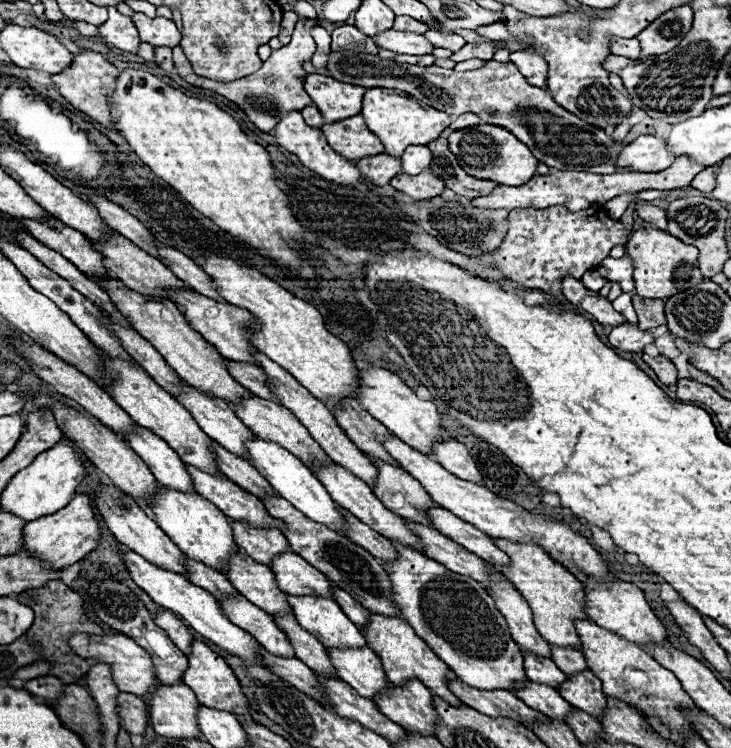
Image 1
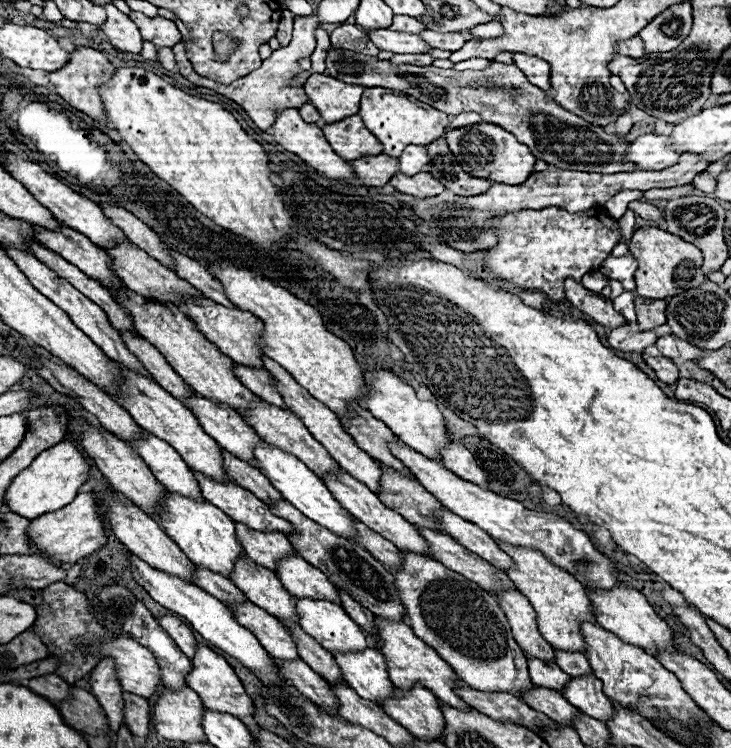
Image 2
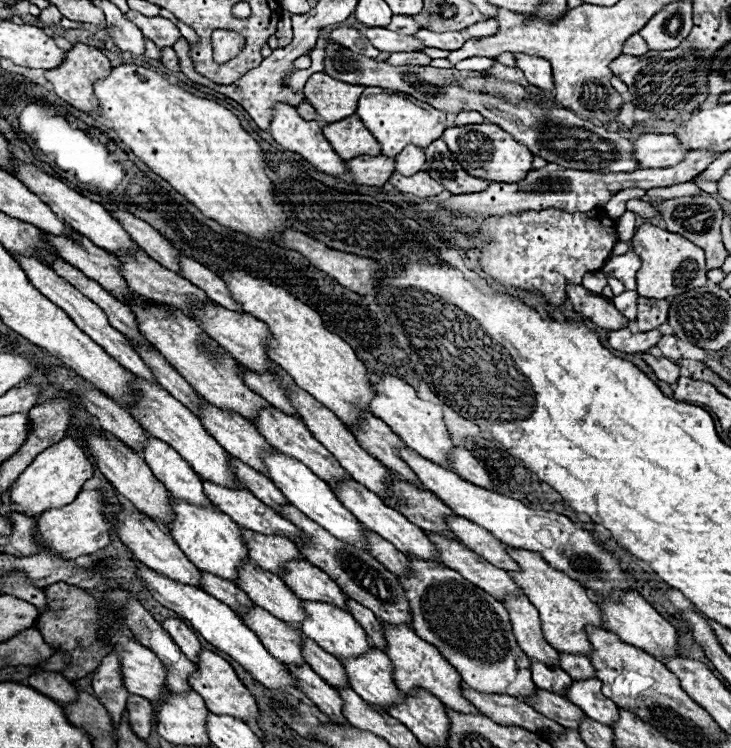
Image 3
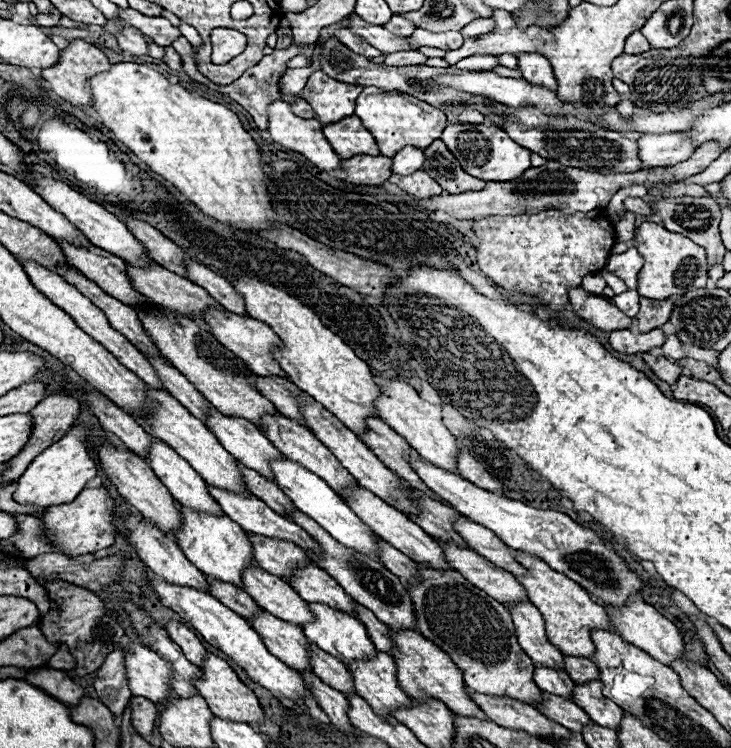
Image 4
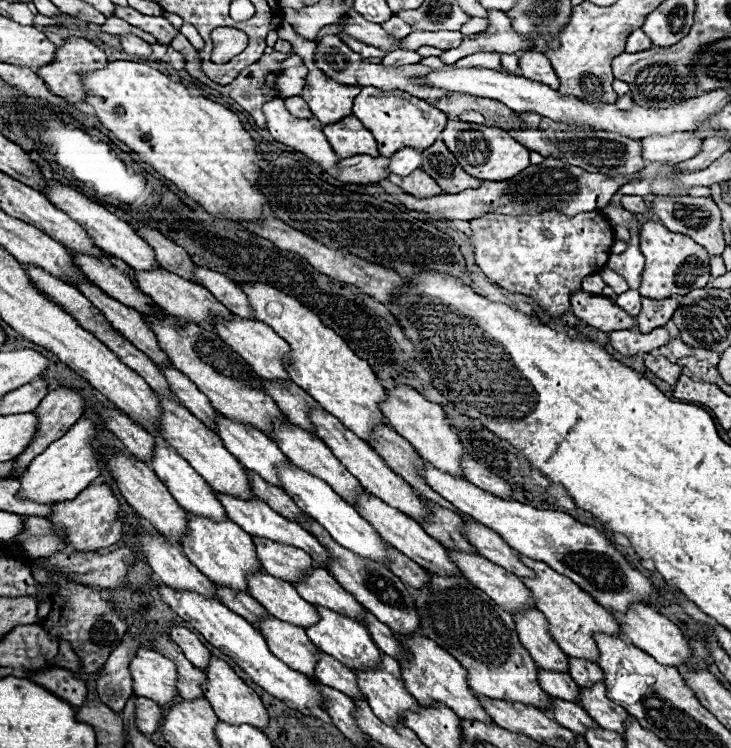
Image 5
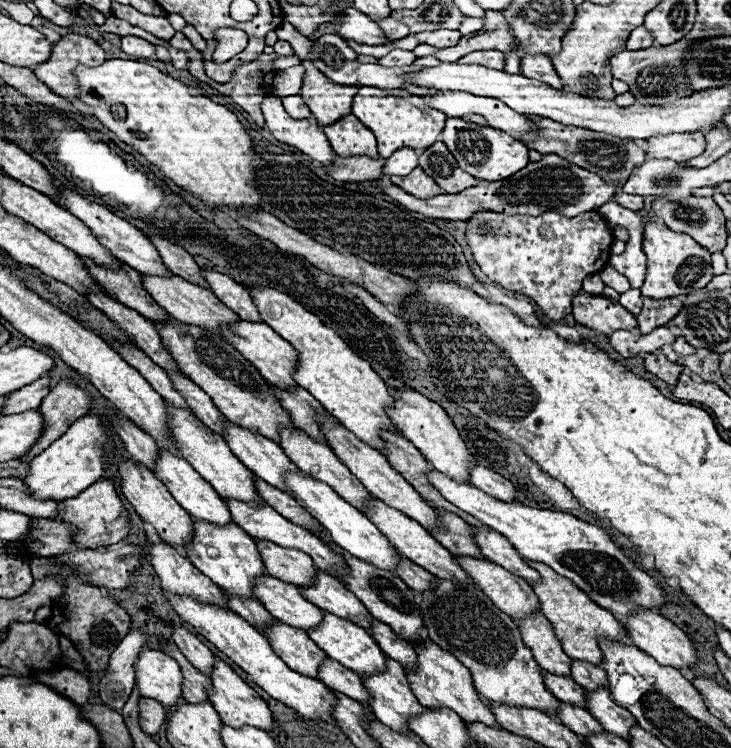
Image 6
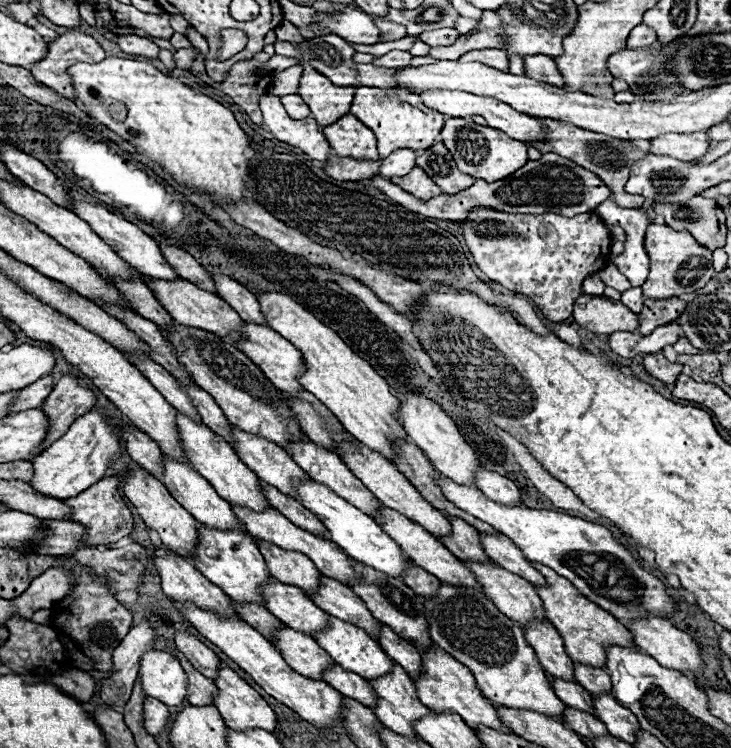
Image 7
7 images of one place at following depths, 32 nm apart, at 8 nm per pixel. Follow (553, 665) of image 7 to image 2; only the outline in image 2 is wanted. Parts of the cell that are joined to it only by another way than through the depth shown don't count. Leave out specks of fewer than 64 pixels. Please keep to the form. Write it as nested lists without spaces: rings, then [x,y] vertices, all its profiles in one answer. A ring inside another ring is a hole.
[[[502,592],[498,598],[498,604],[504,606],[504,612],[508,616],[508,622],[512,626],[512,634],[518,642],[518,646],[532,658],[554,662],[556,652],[554,648],[542,638],[536,622],[536,610],[528,602],[526,596],[520,592]]]

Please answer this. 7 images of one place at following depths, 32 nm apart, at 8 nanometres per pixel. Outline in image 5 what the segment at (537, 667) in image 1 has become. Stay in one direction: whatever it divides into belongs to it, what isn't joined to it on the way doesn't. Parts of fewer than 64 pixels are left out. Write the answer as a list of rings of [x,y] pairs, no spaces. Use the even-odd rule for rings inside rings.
[[[538,670],[538,678],[542,688],[560,700],[566,702],[580,702],[580,686],[568,676],[568,674],[558,674],[558,672],[548,672],[548,670]]]

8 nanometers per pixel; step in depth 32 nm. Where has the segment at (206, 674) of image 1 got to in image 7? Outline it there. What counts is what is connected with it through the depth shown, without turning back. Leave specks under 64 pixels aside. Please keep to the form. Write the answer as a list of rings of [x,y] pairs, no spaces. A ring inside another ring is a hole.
[[[220,664],[220,672],[214,682],[220,692],[214,700],[214,706],[220,710],[228,728],[236,732],[242,732],[248,728],[274,732],[276,728],[274,710],[234,670],[230,670],[226,664]]]

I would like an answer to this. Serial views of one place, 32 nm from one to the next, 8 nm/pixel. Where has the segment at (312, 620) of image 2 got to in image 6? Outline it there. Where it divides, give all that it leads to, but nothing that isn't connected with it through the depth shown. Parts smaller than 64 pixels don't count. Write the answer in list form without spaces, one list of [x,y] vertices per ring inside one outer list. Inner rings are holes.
[[[324,612],[324,624],[320,628],[314,628],[308,632],[308,636],[336,662],[340,662],[344,668],[360,674],[360,676],[374,676],[380,672],[386,672],[386,656],[380,652],[380,646],[374,642],[374,638],[360,626],[352,624],[350,620],[338,618],[330,612]]]

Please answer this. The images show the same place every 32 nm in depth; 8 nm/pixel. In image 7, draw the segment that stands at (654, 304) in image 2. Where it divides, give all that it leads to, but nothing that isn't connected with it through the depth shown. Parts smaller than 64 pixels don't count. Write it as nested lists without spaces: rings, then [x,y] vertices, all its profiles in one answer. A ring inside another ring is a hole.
[[[668,298],[668,300],[644,300],[644,310],[640,316],[640,332],[650,334],[654,328],[674,322],[684,310],[686,302],[680,298]]]

